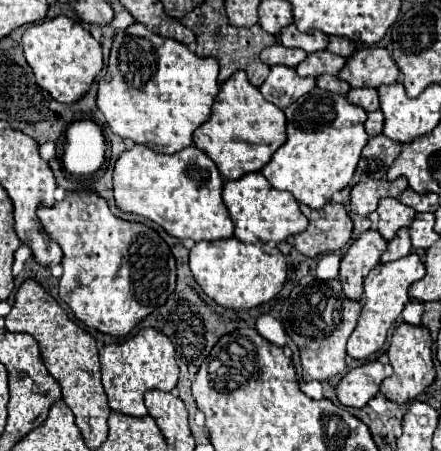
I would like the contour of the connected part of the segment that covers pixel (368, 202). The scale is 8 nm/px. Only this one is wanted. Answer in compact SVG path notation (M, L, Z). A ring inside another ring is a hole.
M398 177L394 183L386 179L366 179L352 187L350 193L350 209L358 215L368 215L376 211L378 201L384 197L400 197L402 191L408 189L406 177Z

